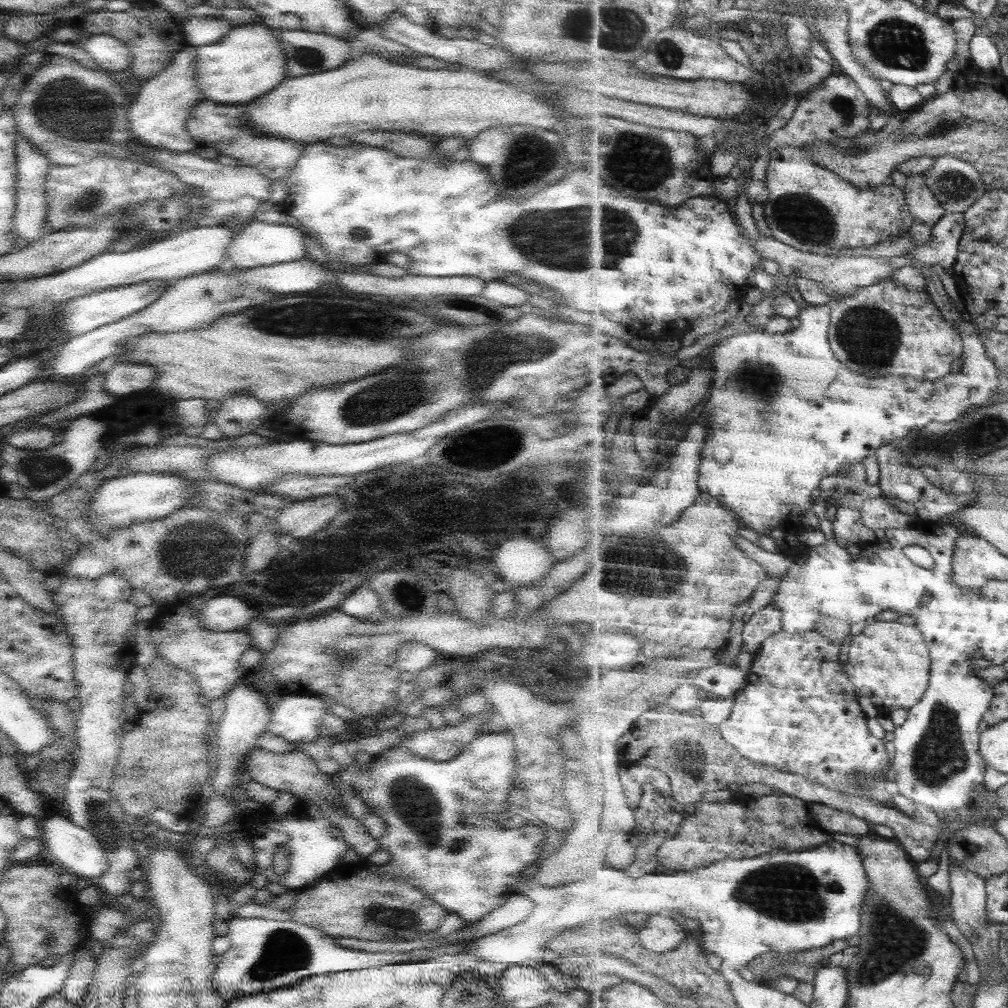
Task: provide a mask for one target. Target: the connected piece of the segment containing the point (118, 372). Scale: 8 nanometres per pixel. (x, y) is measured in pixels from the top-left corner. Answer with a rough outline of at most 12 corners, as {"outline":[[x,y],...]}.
{"outline":[[123,362],[104,378],[121,398],[151,387],[155,368]]}

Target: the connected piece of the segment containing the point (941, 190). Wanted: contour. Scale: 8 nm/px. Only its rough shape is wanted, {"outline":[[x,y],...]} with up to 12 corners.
{"outline":[[952,156],[923,175],[948,215],[964,214],[988,192],[980,172]]}

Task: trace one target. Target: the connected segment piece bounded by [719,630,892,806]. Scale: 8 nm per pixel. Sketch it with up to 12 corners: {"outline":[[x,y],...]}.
{"outline":[[783,630],[719,726],[757,764],[883,806],[840,646]]}

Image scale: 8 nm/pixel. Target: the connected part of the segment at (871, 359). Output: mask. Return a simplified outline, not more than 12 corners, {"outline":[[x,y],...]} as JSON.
{"outline":[[889,277],[832,305],[836,358],[944,379],[964,337]]}

